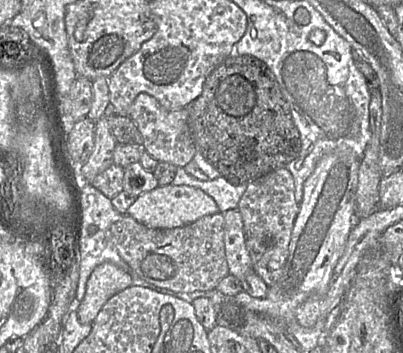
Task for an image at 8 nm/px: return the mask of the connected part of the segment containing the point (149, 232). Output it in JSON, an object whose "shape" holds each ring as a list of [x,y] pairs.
{"shape":[[[218,212],[184,227],[151,229],[128,214],[109,228],[110,240],[121,258],[142,280],[175,292],[210,292],[229,274],[224,246],[224,217]]]}

